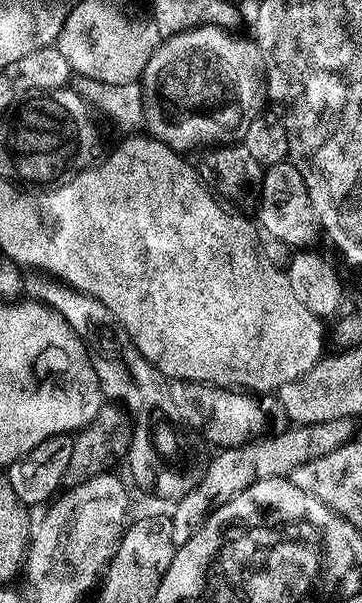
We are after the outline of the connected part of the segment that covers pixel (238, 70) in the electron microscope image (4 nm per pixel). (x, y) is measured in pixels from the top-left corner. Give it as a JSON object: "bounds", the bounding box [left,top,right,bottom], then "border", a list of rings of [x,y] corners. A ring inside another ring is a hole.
{"bounds":[141,26,265,152],"border":[[[198,26],[187,31],[186,34],[172,34],[160,41],[158,48],[153,52],[153,56],[149,56],[149,64],[145,64],[145,72],[141,79],[143,88],[143,126],[150,137],[155,138],[158,142],[164,142],[171,150],[180,152],[188,152],[187,150],[193,149],[194,146],[199,146],[198,148],[214,148],[220,144],[234,143],[246,130],[247,125],[257,115],[264,113],[265,75],[263,73],[263,57],[256,42],[250,37],[238,38],[239,36],[238,33],[222,30],[216,26]]]}

